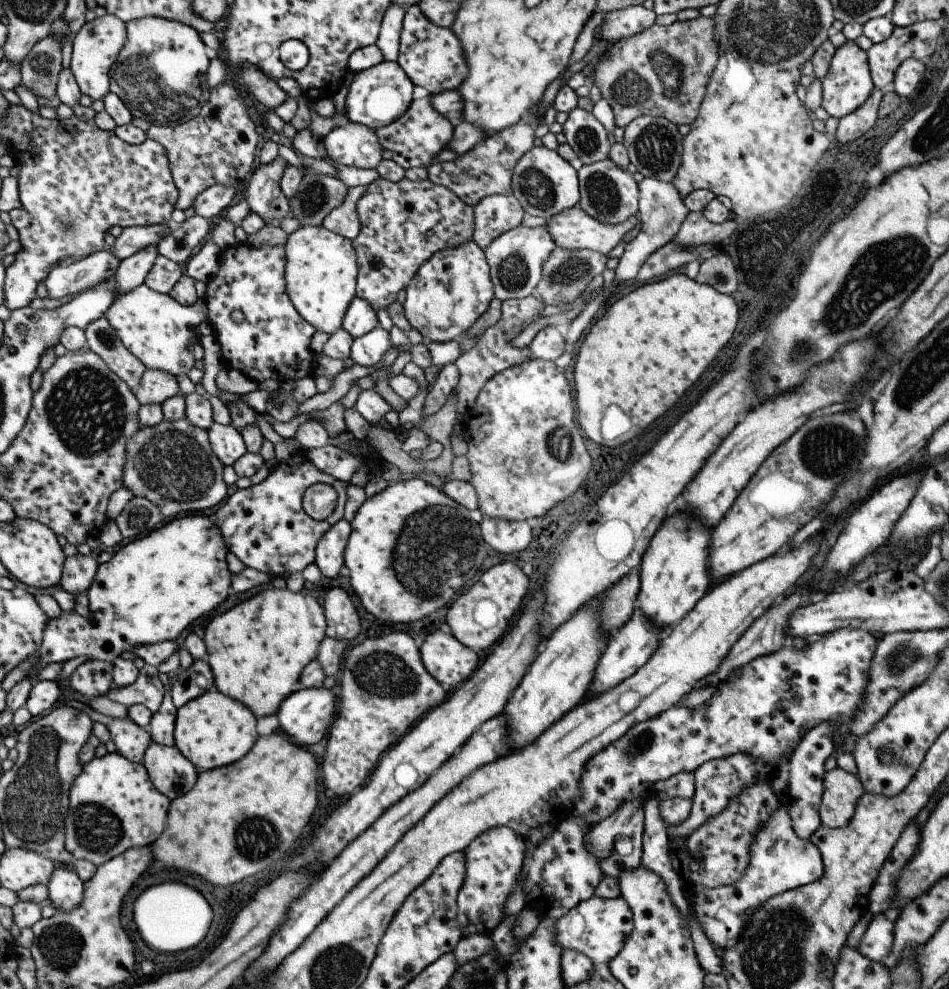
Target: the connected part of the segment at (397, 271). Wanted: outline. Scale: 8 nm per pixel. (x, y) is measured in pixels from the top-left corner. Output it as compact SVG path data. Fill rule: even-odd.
M378 176L365 187L364 193L355 201L355 208L360 229L351 241L356 252L358 268L354 296L367 301L375 312L385 309L396 300L397 292L407 286L421 263L433 253L459 247L472 240L474 229L472 208L459 200L448 188L433 184L428 179L412 181L403 177L392 183Z

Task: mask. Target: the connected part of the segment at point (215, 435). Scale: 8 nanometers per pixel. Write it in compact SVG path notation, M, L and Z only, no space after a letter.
M213 422L207 432L211 450L223 466L232 466L247 452L240 432L230 424L223 426Z

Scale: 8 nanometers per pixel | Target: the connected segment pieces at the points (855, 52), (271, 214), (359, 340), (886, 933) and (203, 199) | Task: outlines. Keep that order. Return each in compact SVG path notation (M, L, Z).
M846 41L834 50L827 72L820 80L822 84L821 108L829 117L840 119L859 108L873 90L872 80L867 64L866 52L859 49L853 41Z
M272 160L267 164L260 164L248 179L244 200L249 211L254 212L264 220L280 221L289 216L290 206L286 196L280 189L280 178L287 163Z
M377 325L373 330L360 337L355 337L350 346L349 356L354 364L359 366L375 366L381 362L381 356L392 344L389 340L389 333Z
M885 914L872 917L861 937L857 952L869 960L879 963L892 945L894 923Z
M212 184L202 190L192 202L195 215L209 221L213 216L220 217L229 207L229 203L236 195L236 186Z

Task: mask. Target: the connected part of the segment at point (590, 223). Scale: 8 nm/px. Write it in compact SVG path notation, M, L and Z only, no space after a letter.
M575 205L545 219L544 227L555 247L567 250L589 249L607 256L607 252L637 222L637 217L631 215L616 225L603 224L587 216Z

